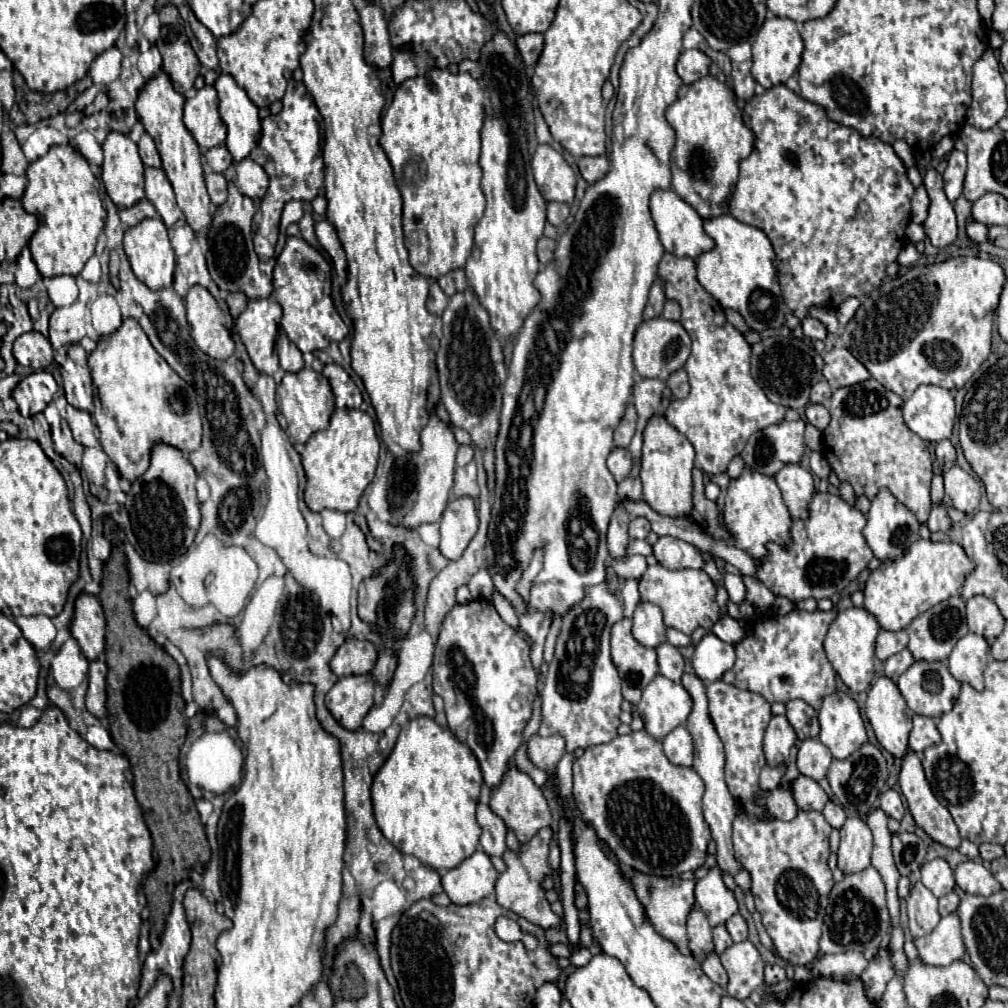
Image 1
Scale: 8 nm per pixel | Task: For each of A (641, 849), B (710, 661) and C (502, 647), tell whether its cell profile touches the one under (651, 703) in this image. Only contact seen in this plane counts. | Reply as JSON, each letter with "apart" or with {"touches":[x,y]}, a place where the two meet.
{"A":{"touches":[651,735]},"B":"apart","C":"apart"}

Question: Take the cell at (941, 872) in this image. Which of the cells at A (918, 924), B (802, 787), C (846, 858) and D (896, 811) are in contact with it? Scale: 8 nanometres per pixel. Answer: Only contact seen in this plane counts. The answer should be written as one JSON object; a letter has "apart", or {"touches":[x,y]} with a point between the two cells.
{"A":{"touches":[927,888]},"B":"apart","C":"apart","D":"apart"}

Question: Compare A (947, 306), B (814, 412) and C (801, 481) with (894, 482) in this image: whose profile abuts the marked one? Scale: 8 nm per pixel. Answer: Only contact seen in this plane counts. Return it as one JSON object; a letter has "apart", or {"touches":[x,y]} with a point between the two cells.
{"A":{"touches":[886,388]},"B":{"touches":[829,419]},"C":"apart"}

